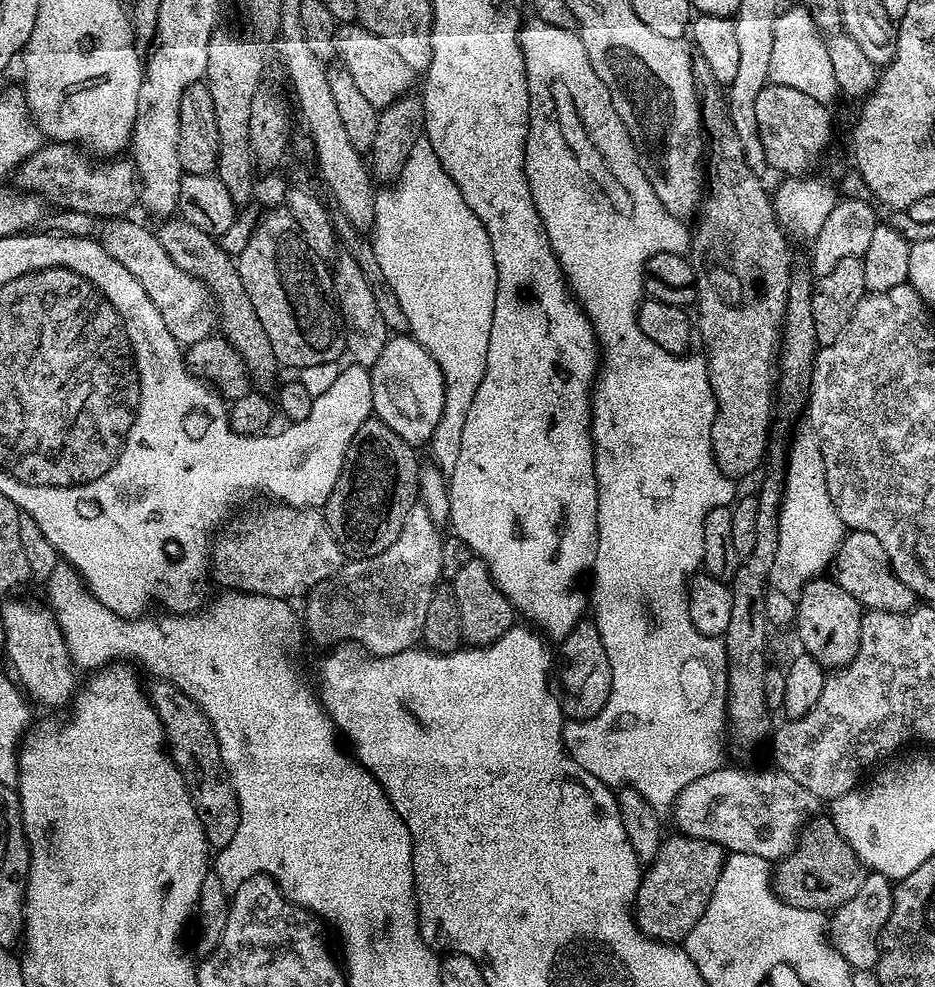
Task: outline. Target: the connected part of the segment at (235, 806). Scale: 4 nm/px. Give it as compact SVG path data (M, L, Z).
M156 682L152 692L150 688L150 699L152 709L158 714L160 725L164 728L164 739L170 749L172 760L186 782L208 843L216 850L224 848L238 831L240 803L234 786L229 780L224 779L212 732L209 732L208 724L200 717L202 709L182 690L178 690L176 684L167 682Z

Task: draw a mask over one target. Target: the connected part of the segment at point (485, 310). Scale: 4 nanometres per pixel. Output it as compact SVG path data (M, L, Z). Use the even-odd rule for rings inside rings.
M431 151L427 152L424 159L417 162L410 162L404 169L399 179L391 186L384 186L377 191L374 202L374 222L370 229L370 241L373 246L374 255L378 258L378 263L382 266L383 277L394 290L394 295L398 298L398 303L402 306L402 311L406 314L408 322L408 332L411 337L424 347L431 354L442 370L442 378L445 380L445 402L443 416L433 432L428 448L432 452L436 449L436 444L440 440L448 440L452 436L452 467L458 462L458 455L462 444L462 427L466 420L466 413L474 400L474 394L478 394L478 386L482 386L482 374L486 374L486 350L490 347L490 322L494 322L494 294L496 293L496 267L494 266L494 254L490 250L490 238L486 234L486 226L478 222L478 214L466 206L466 198L462 198L462 190L454 186L454 178L446 174L442 162L433 156Z

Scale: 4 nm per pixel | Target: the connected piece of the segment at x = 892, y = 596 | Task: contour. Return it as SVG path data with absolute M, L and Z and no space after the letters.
M852 530L845 535L830 565L830 572L836 584L842 586L846 594L854 594L856 601L865 609L873 612L908 612L917 607L918 597L912 593L910 586L906 586L906 582L902 582L902 578L892 572L886 550L882 550L882 542L866 530Z

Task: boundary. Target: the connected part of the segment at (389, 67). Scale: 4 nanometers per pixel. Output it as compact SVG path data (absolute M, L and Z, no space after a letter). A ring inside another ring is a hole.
M359 23L340 24L337 27L336 51L342 67L348 71L350 78L354 78L358 90L377 110L387 108L413 91L414 70L403 60L402 54L398 54L398 50L394 50L386 38L368 31Z

